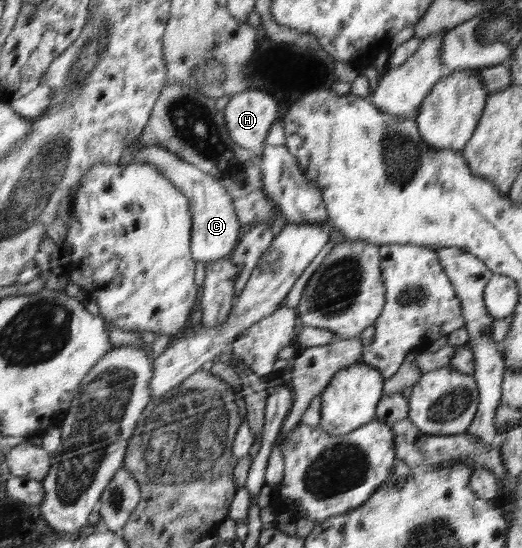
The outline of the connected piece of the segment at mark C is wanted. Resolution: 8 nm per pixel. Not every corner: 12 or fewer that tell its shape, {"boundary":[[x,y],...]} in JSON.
{"boundary":[[159,146],[155,164],[191,200],[191,252],[206,264],[242,237],[224,184]]}

